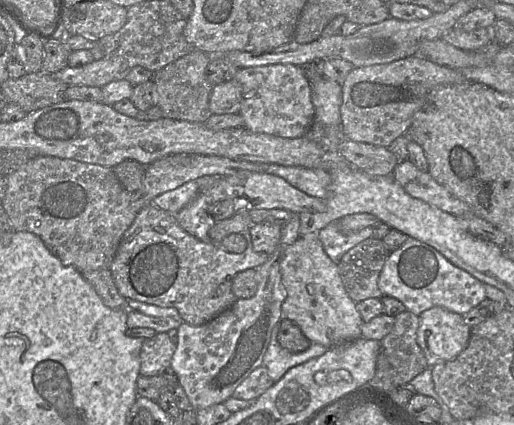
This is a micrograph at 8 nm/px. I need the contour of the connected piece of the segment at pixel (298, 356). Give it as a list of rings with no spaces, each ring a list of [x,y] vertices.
[[[280,322],[273,328],[270,344],[263,358],[263,366],[267,368],[269,376],[275,383],[291,368],[318,358],[328,350],[328,348],[321,344],[311,343],[306,351],[291,353],[280,345],[278,338],[279,329]]]

